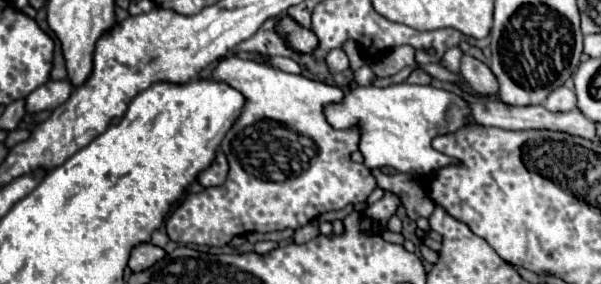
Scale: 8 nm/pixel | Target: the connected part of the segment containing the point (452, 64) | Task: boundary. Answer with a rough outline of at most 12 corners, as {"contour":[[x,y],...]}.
{"contour":[[459,48],[447,50],[441,66],[459,72],[459,60],[463,56]]}

